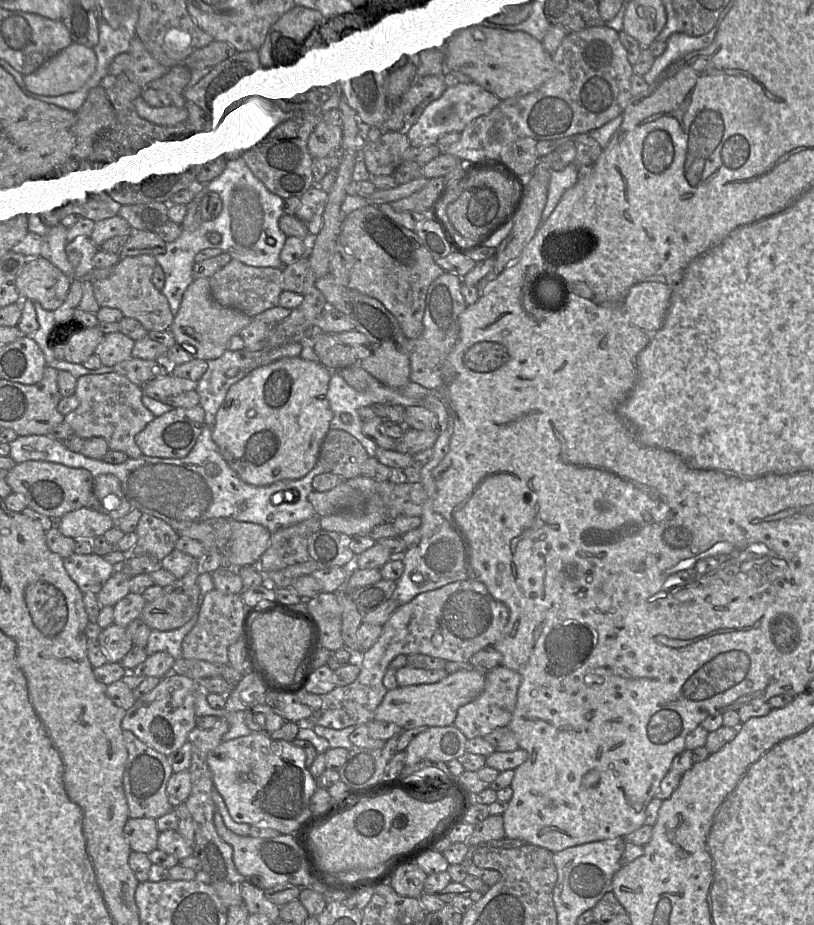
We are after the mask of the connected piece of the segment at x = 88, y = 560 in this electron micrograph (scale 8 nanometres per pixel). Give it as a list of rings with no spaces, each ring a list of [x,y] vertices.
[[[75,554],[63,559],[64,567],[70,578],[82,593],[98,594],[116,568],[102,556],[92,554]]]

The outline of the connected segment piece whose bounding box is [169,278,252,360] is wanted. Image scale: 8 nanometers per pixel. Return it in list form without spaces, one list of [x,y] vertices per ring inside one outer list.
[[[197,278],[185,290],[180,307],[170,326],[176,343],[189,344],[189,352],[202,360],[219,358],[228,348],[232,336],[248,326],[252,317],[233,308],[217,303],[206,278]]]

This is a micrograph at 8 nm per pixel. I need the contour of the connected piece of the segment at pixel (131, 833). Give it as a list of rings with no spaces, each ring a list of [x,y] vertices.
[[[129,818],[124,825],[123,834],[132,851],[149,854],[158,846],[156,819]]]

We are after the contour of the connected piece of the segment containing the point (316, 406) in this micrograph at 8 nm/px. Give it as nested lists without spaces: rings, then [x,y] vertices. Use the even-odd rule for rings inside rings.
[[[283,357],[253,369],[230,386],[216,414],[211,435],[223,458],[242,481],[263,487],[281,480],[296,480],[317,464],[321,443],[333,417],[327,399],[330,371],[319,361]]]

